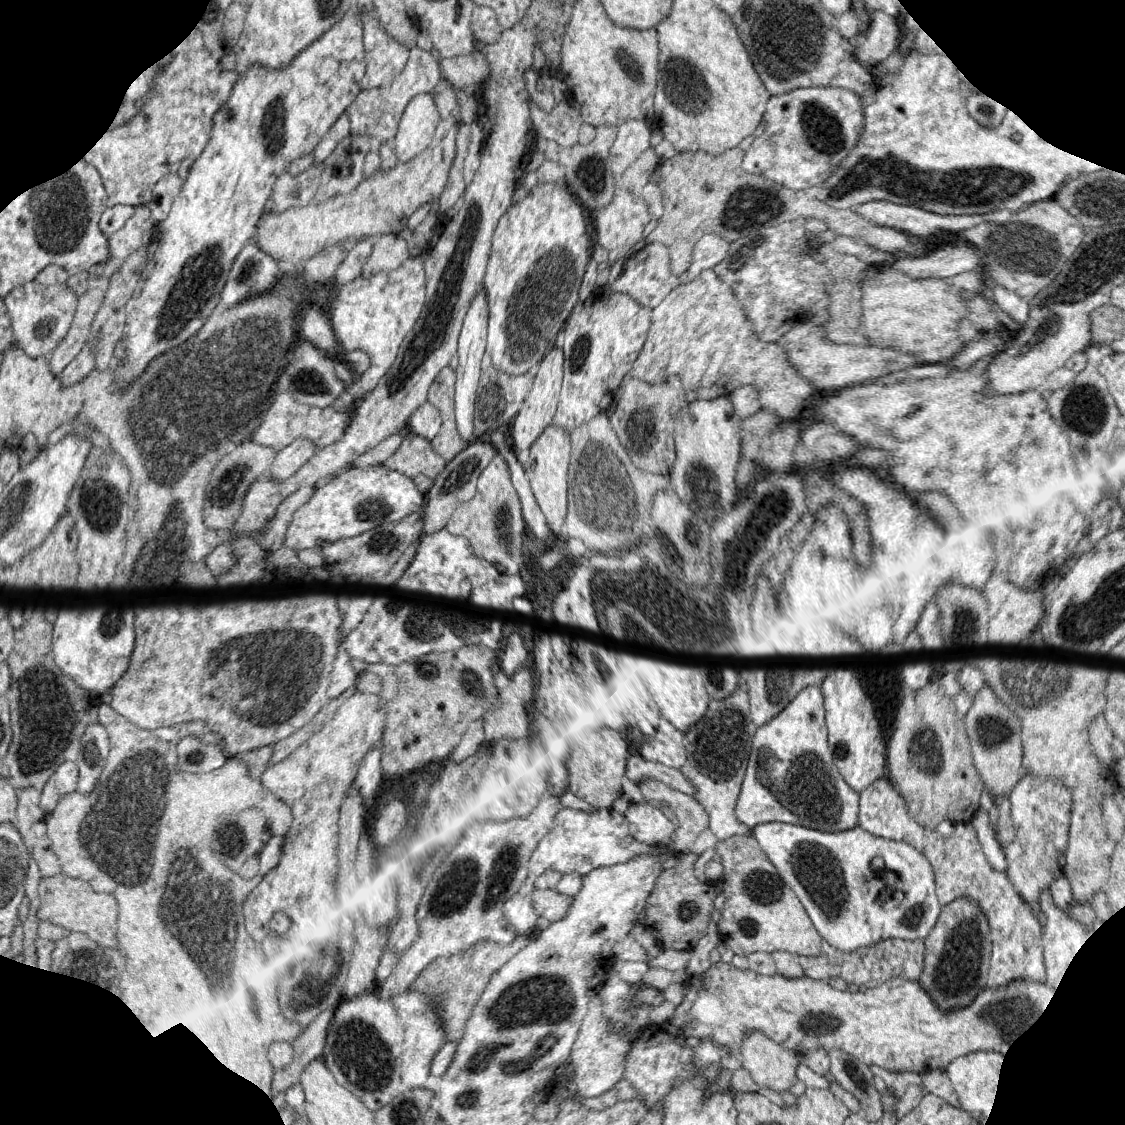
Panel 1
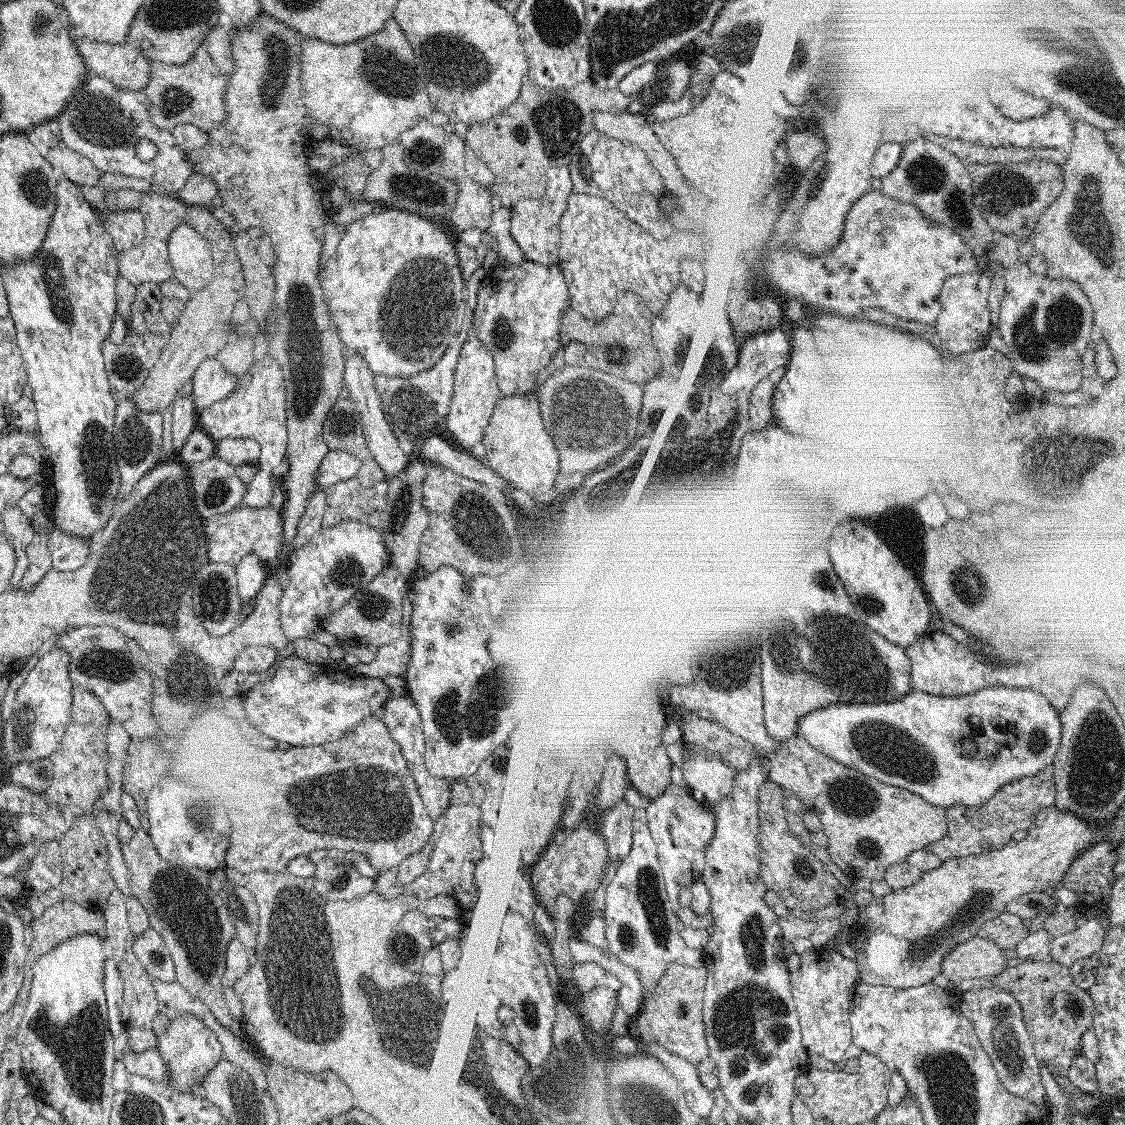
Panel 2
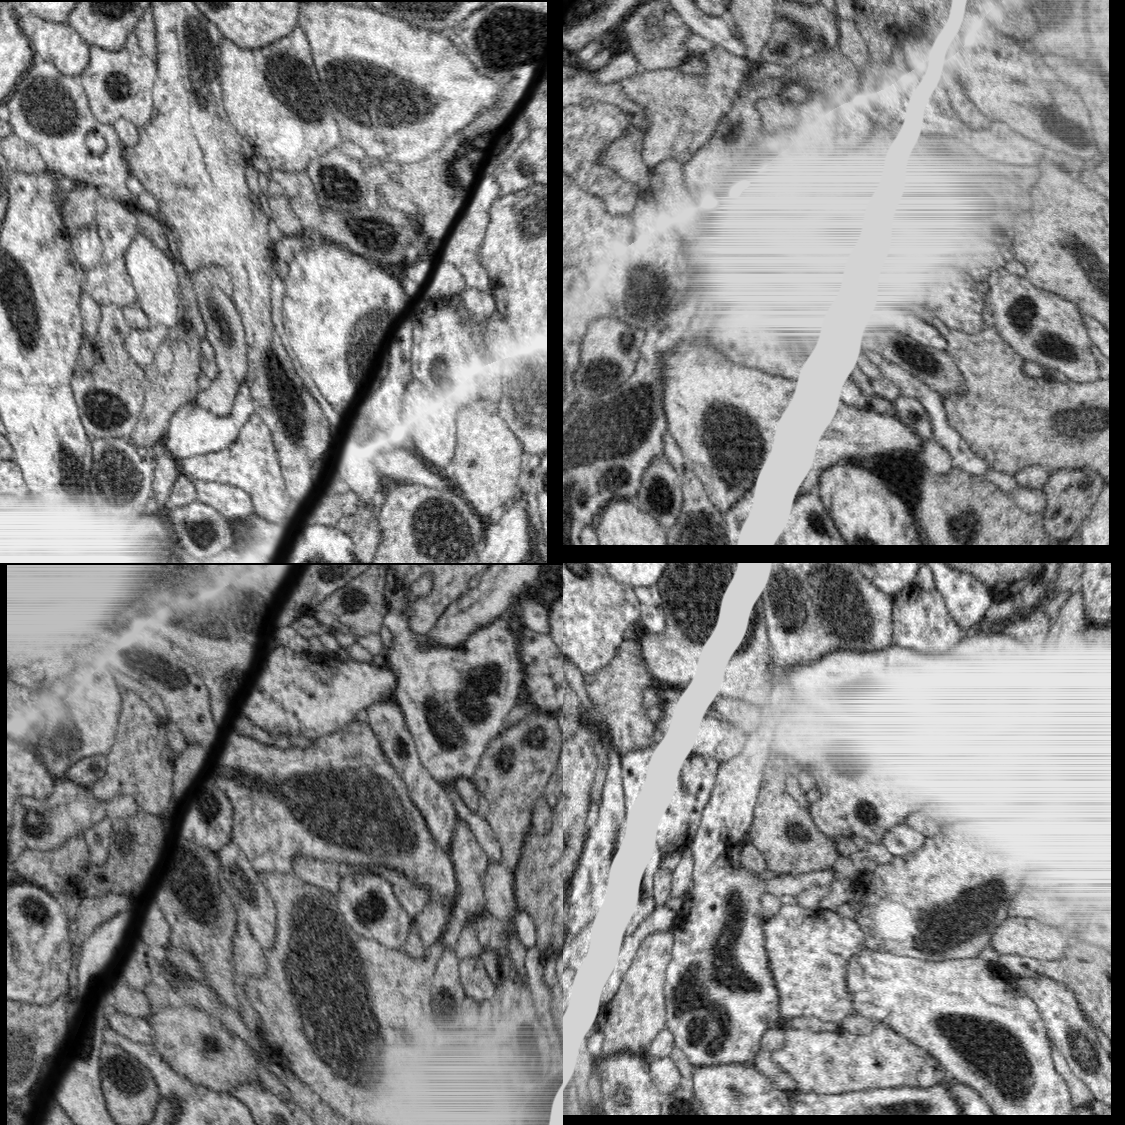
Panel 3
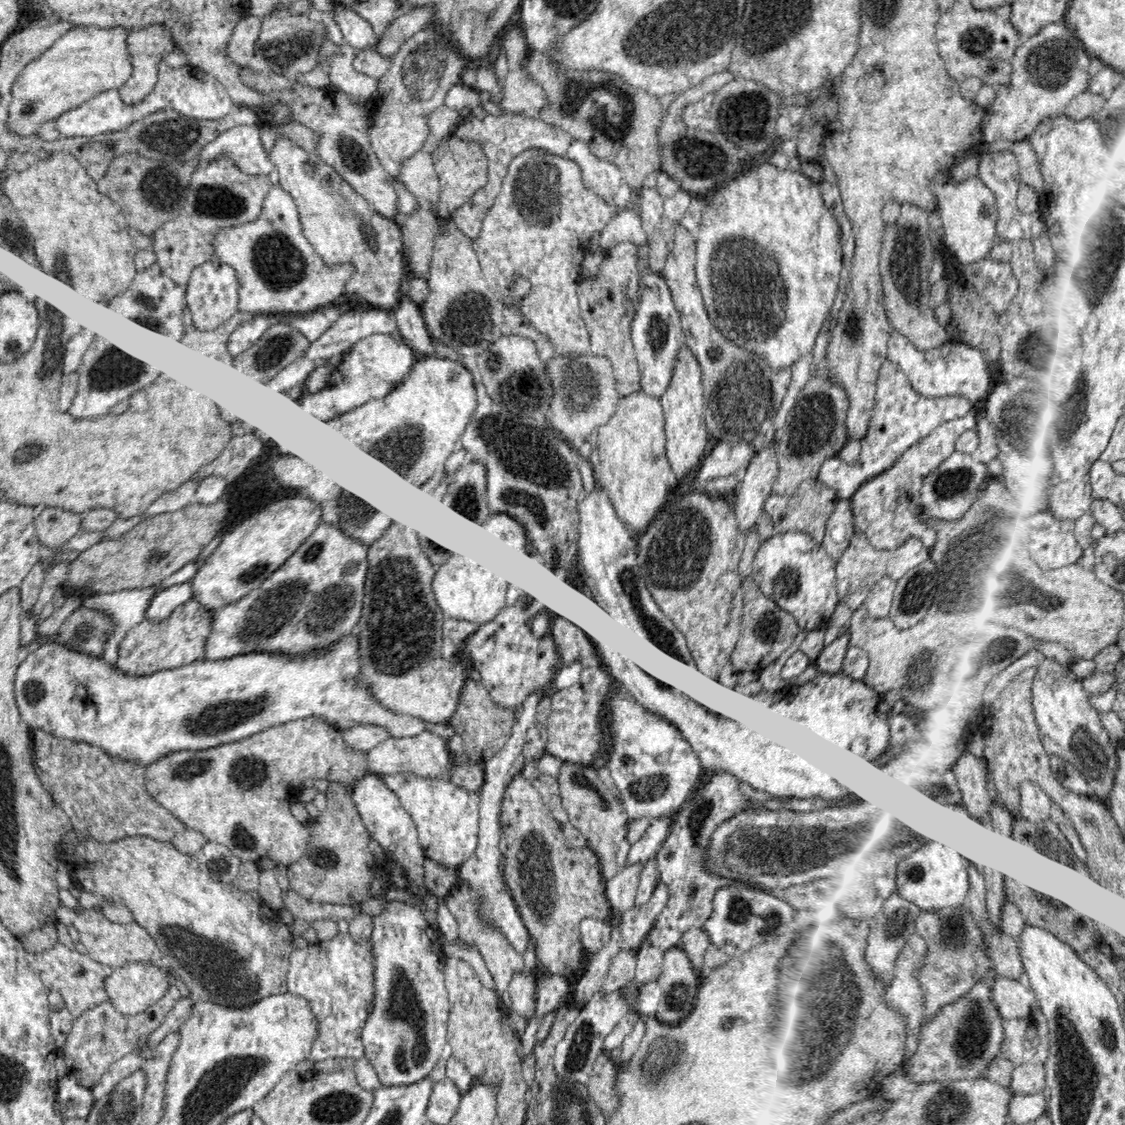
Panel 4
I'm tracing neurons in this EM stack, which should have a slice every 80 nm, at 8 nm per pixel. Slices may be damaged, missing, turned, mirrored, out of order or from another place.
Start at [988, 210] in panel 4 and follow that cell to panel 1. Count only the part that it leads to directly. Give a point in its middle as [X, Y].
[420, 119]

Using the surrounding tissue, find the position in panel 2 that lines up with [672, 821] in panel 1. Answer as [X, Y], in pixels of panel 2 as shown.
[728, 766]

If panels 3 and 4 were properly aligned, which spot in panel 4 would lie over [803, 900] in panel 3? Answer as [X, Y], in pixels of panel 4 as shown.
[326, 935]

